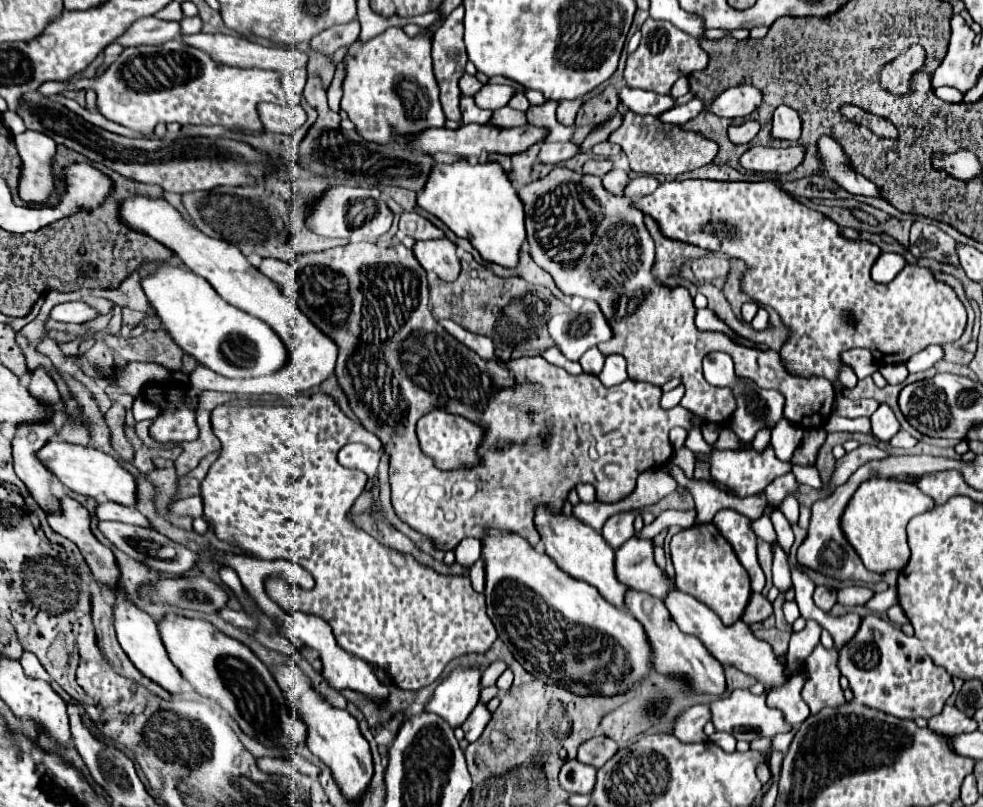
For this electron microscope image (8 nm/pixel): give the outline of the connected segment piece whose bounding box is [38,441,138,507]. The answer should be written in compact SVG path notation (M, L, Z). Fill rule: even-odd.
M50 441L46 443L40 453L38 459L44 463L44 467L48 471L52 471L68 489L72 489L74 493L92 497L96 501L114 501L120 505L136 505L136 493L138 493L138 485L136 485L136 477L132 473L128 473L112 455L106 455L94 447L82 447L82 445L72 445L66 441Z

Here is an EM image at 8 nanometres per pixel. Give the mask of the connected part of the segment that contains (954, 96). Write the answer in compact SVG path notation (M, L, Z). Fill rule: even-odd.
M938 87L936 95L944 101L950 101L950 103L960 103L962 97L964 97L962 91L956 91L956 89L950 89L950 87Z

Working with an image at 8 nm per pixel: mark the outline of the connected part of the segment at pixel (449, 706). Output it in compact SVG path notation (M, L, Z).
M458 667L454 669L434 691L426 711L438 713L452 727L466 721L480 699L480 667Z

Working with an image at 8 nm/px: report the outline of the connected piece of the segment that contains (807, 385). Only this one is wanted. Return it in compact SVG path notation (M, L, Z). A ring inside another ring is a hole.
M554 167L546 177L522 187L520 199L526 207L526 231L528 231L528 245L530 245L532 259L554 277L558 289L564 295L578 295L584 299L592 299L598 303L598 307L602 307L602 313L608 325L612 327L614 337L598 345L598 349L602 351L602 355L616 355L616 353L622 355L628 363L630 379L646 381L662 387L666 381L678 377L686 387L686 395L680 401L684 409L688 409L690 413L696 413L696 417L700 417L704 423L728 425L736 409L733 393L727 387L719 389L711 386L704 379L702 370L702 360L708 353L724 351L734 359L738 377L750 379L762 389L778 389L786 397L784 417L790 423L800 425L802 429L812 429L812 427L822 427L828 421L834 405L834 389L832 385L828 385L826 379L794 377L786 373L780 361L780 355L776 351L748 349L748 347L736 345L724 333L706 333L696 329L694 325L696 307L692 303L690 293L684 287L668 289L668 287L656 285L652 277L654 243L644 227L644 215L630 205L628 197L624 195L616 197L612 193L606 193L600 177L596 175L580 175L566 167Z

